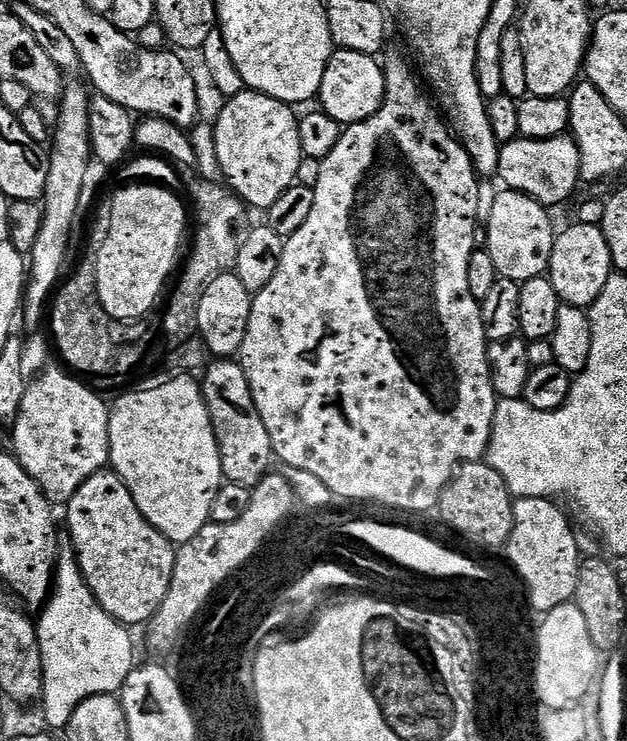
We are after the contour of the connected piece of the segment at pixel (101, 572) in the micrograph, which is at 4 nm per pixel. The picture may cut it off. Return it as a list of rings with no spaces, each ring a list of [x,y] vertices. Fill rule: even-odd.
[[[111,470],[88,476],[69,498],[68,536],[94,598],[125,626],[147,625],[162,606],[174,578],[177,549],[150,526],[122,478]]]

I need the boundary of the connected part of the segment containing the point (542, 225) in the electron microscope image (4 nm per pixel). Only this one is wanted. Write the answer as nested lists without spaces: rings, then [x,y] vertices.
[[[504,190],[501,193],[488,212],[488,244],[486,244],[486,251],[496,267],[497,277],[523,282],[532,280],[535,276],[545,275],[557,237],[557,233],[552,232],[552,220],[548,217],[549,209],[521,192]]]

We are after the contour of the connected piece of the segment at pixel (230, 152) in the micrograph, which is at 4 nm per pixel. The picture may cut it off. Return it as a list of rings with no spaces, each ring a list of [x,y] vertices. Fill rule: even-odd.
[[[243,90],[227,101],[221,116],[214,123],[216,133],[216,149],[220,169],[224,171],[224,180],[249,209],[266,210],[282,198],[282,194],[291,184],[297,183],[300,172],[302,153],[298,142],[298,126],[300,121],[297,113],[289,105],[278,102],[274,98],[262,95],[261,92]]]

